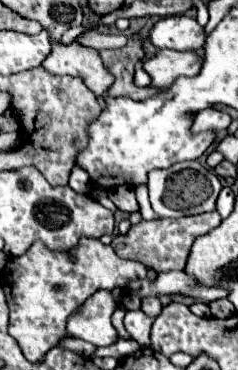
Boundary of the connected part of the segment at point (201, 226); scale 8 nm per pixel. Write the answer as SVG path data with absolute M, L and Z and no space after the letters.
M216 210L198 214L198 216L184 216L184 218L160 218L160 220L152 220L152 222L142 220L140 224L132 226L126 236L116 236L112 240L112 248L116 250L118 256L128 258L128 260L138 260L138 262L154 268L156 272L184 270L194 240L202 234L208 234L216 226L220 226L220 222L222 222L222 216Z

